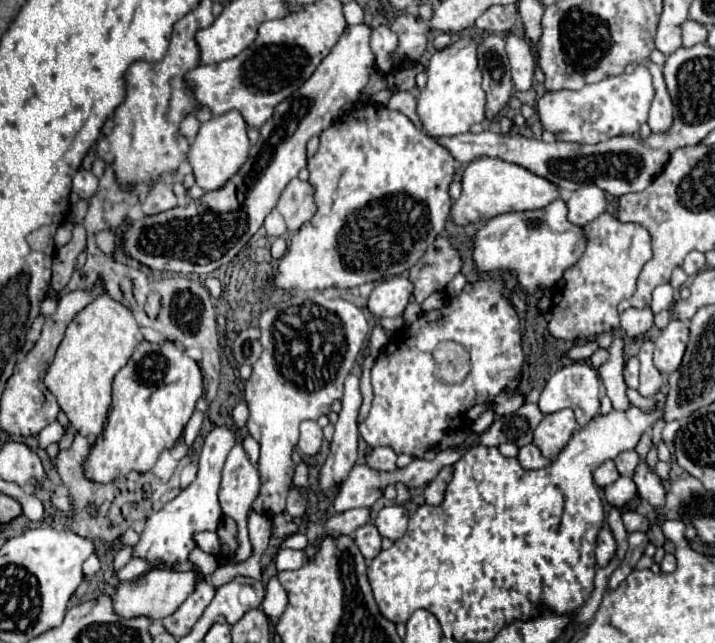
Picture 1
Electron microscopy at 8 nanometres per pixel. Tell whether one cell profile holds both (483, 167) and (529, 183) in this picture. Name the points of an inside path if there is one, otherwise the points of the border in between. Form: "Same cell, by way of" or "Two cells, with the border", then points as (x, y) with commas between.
Same cell, by way of (499, 178)

